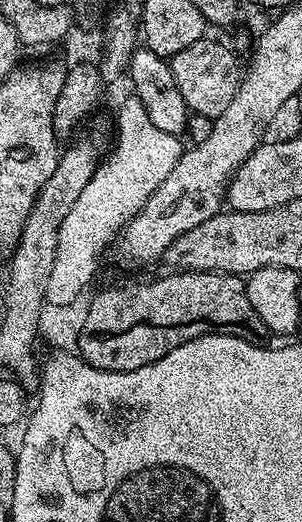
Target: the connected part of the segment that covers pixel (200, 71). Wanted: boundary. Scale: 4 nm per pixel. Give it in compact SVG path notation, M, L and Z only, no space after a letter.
M205 37L182 49L182 53L172 56L170 62L174 81L178 81L178 89L182 93L182 101L186 101L191 114L214 120L226 110L230 101L234 101L240 87L242 67L236 64L236 57L226 44Z

